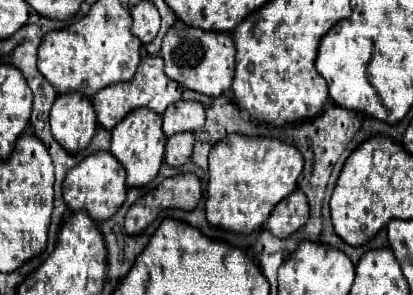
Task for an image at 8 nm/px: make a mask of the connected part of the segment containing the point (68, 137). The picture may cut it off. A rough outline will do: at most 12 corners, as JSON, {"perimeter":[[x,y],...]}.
{"perimeter":[[79,92],[57,96],[53,138],[71,154],[97,132],[91,100]]}

